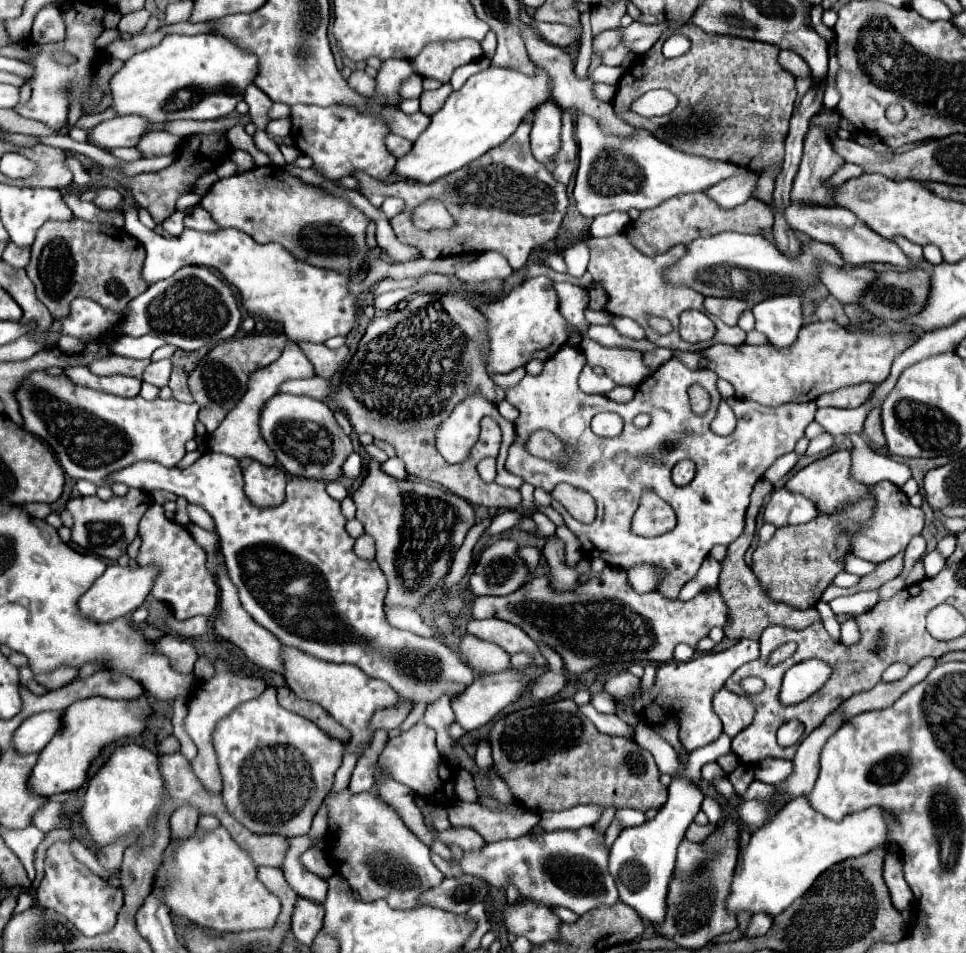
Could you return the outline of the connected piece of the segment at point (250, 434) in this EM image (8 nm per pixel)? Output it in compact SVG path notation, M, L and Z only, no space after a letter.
M288 342L288 346L284 348L282 356L276 362L272 362L266 368L260 368L258 372L254 372L250 376L248 392L236 404L236 408L226 414L226 418L220 424L220 428L216 428L214 434L208 436L208 448L212 452L224 452L224 454L234 456L238 460L240 458L252 458L252 460L258 460L258 462L262 462L266 466L274 466L276 464L276 456L274 456L274 452L270 452L266 440L262 440L262 434L260 434L262 408L278 392L278 386L284 380L288 380L288 378L312 378L312 376L314 376L314 368L308 362L308 358L304 356L304 352L300 350L300 346L296 342Z

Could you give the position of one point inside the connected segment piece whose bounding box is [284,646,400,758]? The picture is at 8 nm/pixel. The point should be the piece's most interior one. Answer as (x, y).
(349, 695)

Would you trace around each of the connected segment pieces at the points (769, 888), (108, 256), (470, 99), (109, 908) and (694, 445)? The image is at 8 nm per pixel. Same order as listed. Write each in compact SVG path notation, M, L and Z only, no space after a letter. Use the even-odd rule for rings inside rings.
M808 796L788 802L762 830L752 834L744 852L744 862L734 874L728 910L734 914L746 910L750 914L766 912L778 916L778 912L784 912L802 896L826 868L888 844L890 822L892 816L878 806L852 812L836 822L814 812Z
M82 218L68 222L50 220L38 230L26 274L36 286L38 300L54 318L66 316L70 302L78 296L92 298L106 308L114 308L114 312L122 312L132 298L146 290L140 278L144 258L146 250L142 244L122 228L106 222L86 222Z
M488 68L468 78L466 84L452 92L446 104L430 116L428 128L412 144L412 150L398 158L394 174L402 180L416 180L424 184L436 182L504 142L514 128L518 128L520 120L548 98L548 76L542 70L536 70L536 76L528 78L506 68Z
M58 840L46 850L44 878L34 896L36 904L66 916L86 936L108 932L116 924L116 916L124 904L124 892L120 886L110 886L104 878L78 862L70 850L70 844L70 840Z
M564 346L550 360L546 360L544 370L538 376L526 374L516 388L506 392L506 400L520 412L514 420L516 440L510 446L506 468L546 492L552 492L558 482L590 492L598 508L592 524L572 520L560 502L552 502L552 508L562 514L564 524L580 540L586 558L602 558L608 566L618 566L622 570L630 570L642 562L652 564L664 576L658 584L658 592L670 600L676 600L682 586L694 578L712 546L730 544L742 534L744 514L750 504L754 484L776 462L776 458L794 450L796 442L804 436L806 426L814 420L816 404L790 402L770 408L758 402L730 398L728 404L734 410L738 424L730 436L718 436L710 430L710 422L718 412L722 396L716 388L718 378L710 376L710 370L688 370L682 362L672 358L638 386L634 400L620 404L606 396L584 394L578 388L578 377L585 364L586 356L580 348ZM692 382L698 382L710 392L712 404L704 416L694 416L690 412L688 386ZM598 412L620 414L624 420L624 430L614 438L596 436L590 430L590 420ZM640 412L652 416L648 428L634 426L632 420ZM542 428L554 432L568 446L578 448L580 454L576 462L558 466L554 462L530 456L524 450L524 442L530 432ZM684 458L696 462L696 476L688 486L676 486L670 472L674 464ZM644 490L658 494L674 508L678 518L674 530L652 538L642 538L630 532L628 526Z

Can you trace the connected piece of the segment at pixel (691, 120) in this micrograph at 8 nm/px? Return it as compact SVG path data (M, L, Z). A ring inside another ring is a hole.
M692 24L682 26L678 32L690 38L690 52L666 60L660 52L662 40L658 40L654 48L636 56L618 80L618 90L612 100L616 116L634 128L652 132L658 140L664 140L680 152L732 162L756 174L772 170L778 176L784 160L788 120L798 94L796 78L778 64L780 48L738 36L708 34ZM654 88L670 90L678 98L674 112L656 118L634 114L630 104Z

